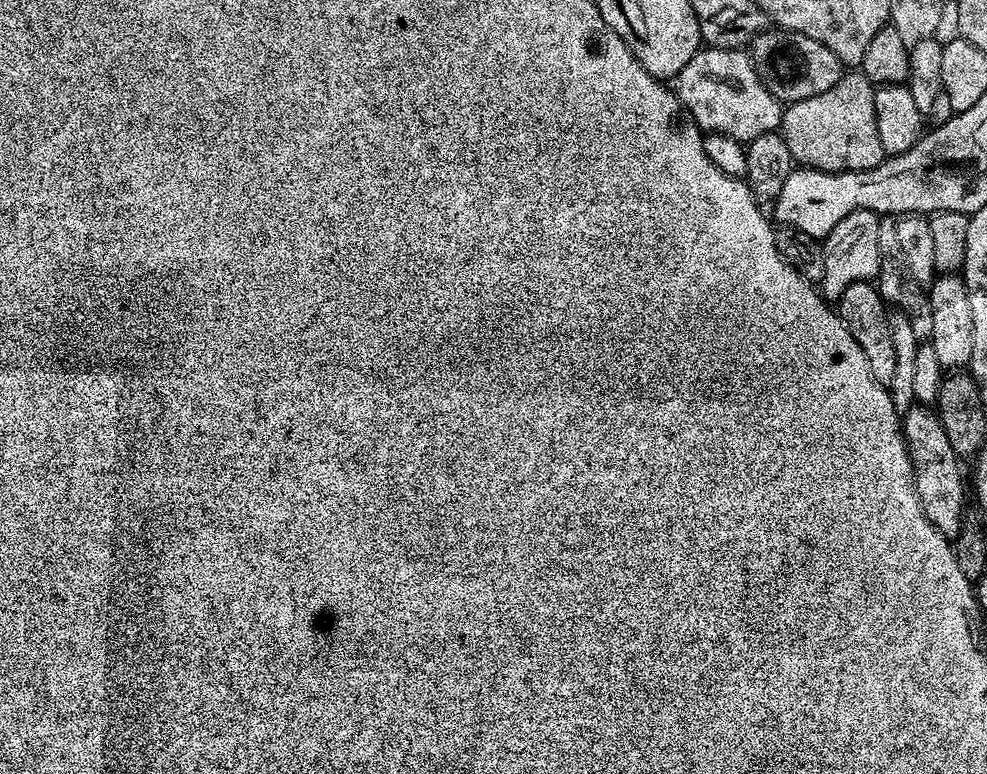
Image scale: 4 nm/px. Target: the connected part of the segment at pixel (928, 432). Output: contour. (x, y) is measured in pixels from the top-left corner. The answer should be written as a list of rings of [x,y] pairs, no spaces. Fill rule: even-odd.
[[[913,406],[903,413],[904,443],[912,460],[912,473],[916,483],[918,502],[930,522],[942,535],[954,538],[966,519],[964,513],[964,476],[960,473],[961,457],[956,455],[950,438],[942,426],[939,415],[931,407]]]

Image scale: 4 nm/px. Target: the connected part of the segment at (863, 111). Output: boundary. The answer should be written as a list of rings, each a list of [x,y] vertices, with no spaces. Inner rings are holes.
[[[859,70],[845,71],[823,94],[793,100],[783,109],[779,133],[797,165],[823,172],[857,172],[877,168],[885,159],[874,114],[876,88]]]

